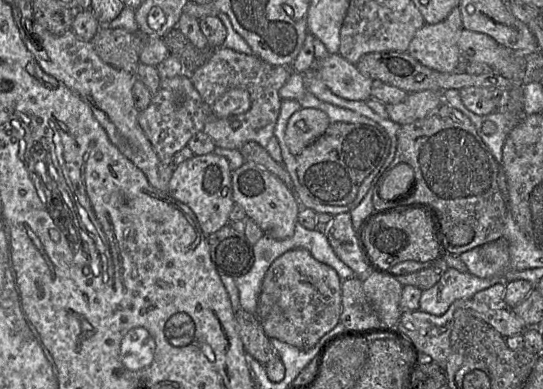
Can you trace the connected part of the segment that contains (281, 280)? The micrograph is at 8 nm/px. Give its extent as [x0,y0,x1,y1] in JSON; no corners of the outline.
[261,248,342,350]

